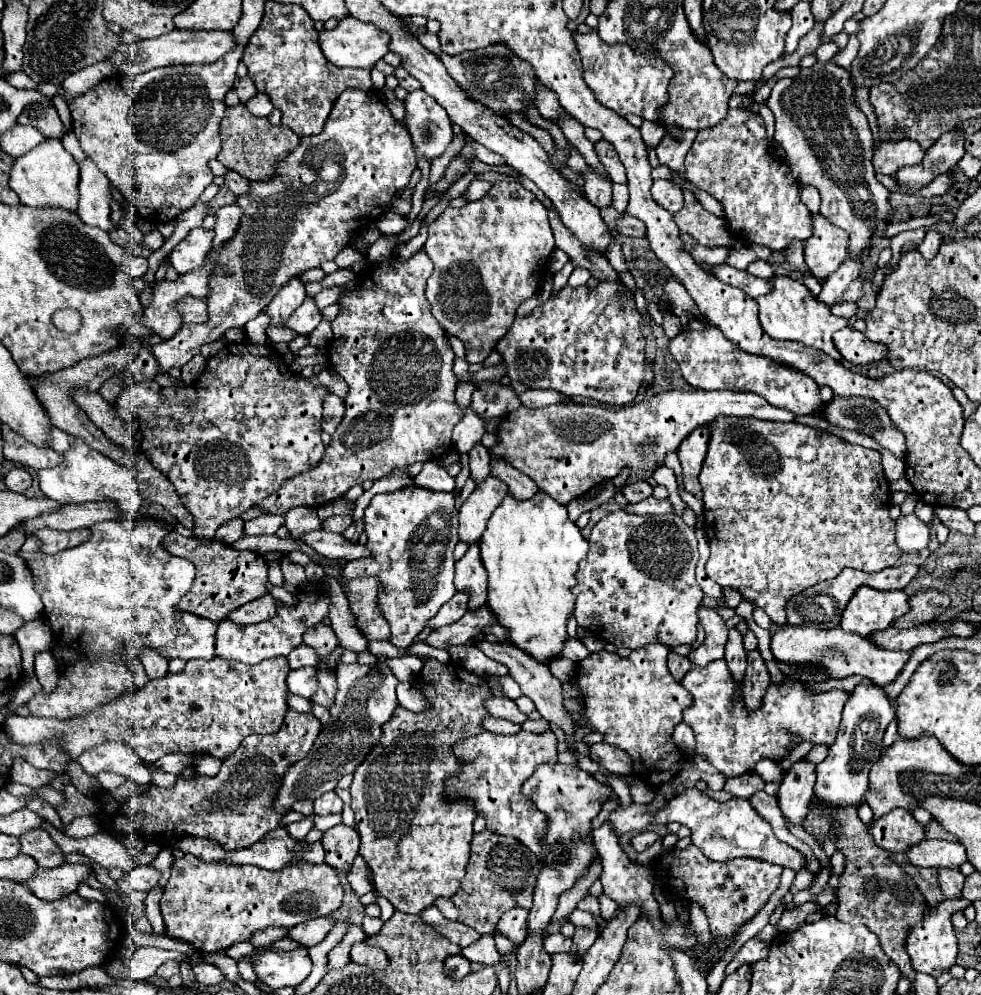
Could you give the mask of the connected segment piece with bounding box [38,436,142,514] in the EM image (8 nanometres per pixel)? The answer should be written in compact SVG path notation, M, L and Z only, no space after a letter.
M72 436L70 448L62 452L62 462L56 468L38 470L38 484L40 484L40 490L48 498L56 502L64 502L64 504L82 504L88 500L112 500L126 514L136 514L142 504L132 472L126 466L100 454L98 450L90 448L78 436Z

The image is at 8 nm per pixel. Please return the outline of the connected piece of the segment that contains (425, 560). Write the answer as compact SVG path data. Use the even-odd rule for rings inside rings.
M406 486L392 494L376 494L364 516L364 532L368 536L368 550L372 550L372 558L360 558L356 562L348 562L342 570L346 580L352 578L376 578L380 582L378 592L378 610L384 612L386 622L390 624L390 642L408 650L416 636L426 628L426 622L434 618L448 598L454 596L454 546L458 544L458 512L454 508L454 494L432 492L420 486Z

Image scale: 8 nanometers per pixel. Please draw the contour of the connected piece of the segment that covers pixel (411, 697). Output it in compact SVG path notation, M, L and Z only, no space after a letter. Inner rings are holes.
M398 684L398 702L412 712L422 712L428 708L422 692L416 688L410 688L408 684Z

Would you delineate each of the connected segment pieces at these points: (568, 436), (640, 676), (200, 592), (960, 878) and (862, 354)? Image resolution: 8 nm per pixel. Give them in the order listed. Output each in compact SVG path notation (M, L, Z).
M666 390L624 410L610 410L600 404L552 404L538 410L520 406L500 420L500 444L492 448L492 454L506 458L512 466L530 476L540 490L556 498L556 502L568 504L594 486L618 476L622 466L630 466L632 472L662 466L666 452L678 450L680 442L694 428L720 414L778 422L790 422L798 416L790 410L778 410L778 406L764 402L758 394L736 394L732 390Z
M660 644L642 646L640 650L632 650L632 654L628 658L622 658L618 654L610 654L610 652L602 650L602 652L590 654L582 662L578 662L576 676L574 676L576 686L580 686L580 692L584 694L584 710L582 710L578 726L600 732L604 736L604 742L608 742L620 750L626 750L630 754L630 758L634 758L632 762L634 762L634 768L638 770L638 776L640 778L644 776L644 780L650 786L668 782L680 772L678 762L684 758L684 754L674 746L672 732L674 732L674 726L678 722L682 722L682 710L686 706L690 706L690 702L692 702L688 690L682 684L678 684L672 678L672 674L668 674L666 656L668 656L668 648L664 648Z
M170 532L164 538L164 546L170 554L182 556L190 560L196 566L196 580L192 590L180 600L178 608L198 614L202 618L220 622L224 620L232 610L244 606L246 602L252 602L264 594L268 594L270 582L268 582L268 564L264 556L252 552L252 550L234 550L232 546L226 546L218 540L208 538L186 538L178 532Z
M940 868L938 870L938 882L942 888L942 894L946 898L958 898L960 890L964 886L964 874L960 872L960 868Z
M852 328L838 330L834 334L834 344L840 350L840 354L854 364L870 364L888 358L888 346L874 344L862 332L856 332Z

